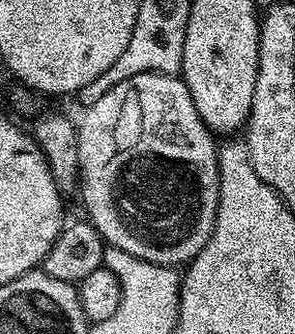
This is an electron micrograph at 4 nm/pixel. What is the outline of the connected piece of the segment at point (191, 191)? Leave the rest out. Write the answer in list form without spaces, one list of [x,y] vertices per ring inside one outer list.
[[[145,72],[144,74],[136,74],[132,78],[128,78],[124,82],[120,82],[116,86],[112,86],[112,90],[108,90],[108,94],[104,94],[104,98],[100,98],[92,107],[85,109],[81,114],[82,124],[77,125],[78,129],[78,153],[80,154],[80,162],[78,163],[78,170],[80,173],[80,189],[82,188],[82,204],[86,207],[89,223],[93,224],[94,228],[101,234],[103,241],[109,247],[119,248],[128,254],[132,254],[141,260],[147,260],[153,264],[169,264],[171,266],[186,266],[190,261],[197,256],[198,251],[202,249],[208,242],[208,238],[214,229],[214,219],[216,218],[216,210],[218,209],[218,148],[214,144],[215,137],[212,135],[209,128],[200,118],[200,114],[196,110],[196,106],[192,102],[192,94],[188,94],[188,86],[177,75],[170,76],[166,72]]]

